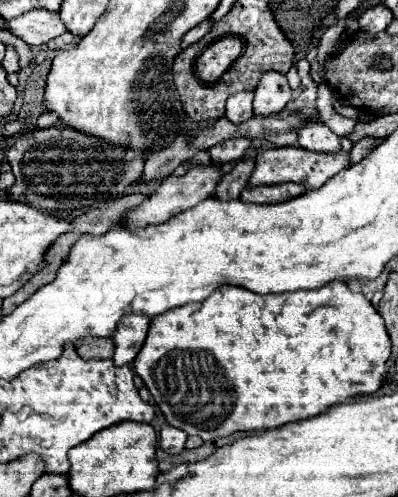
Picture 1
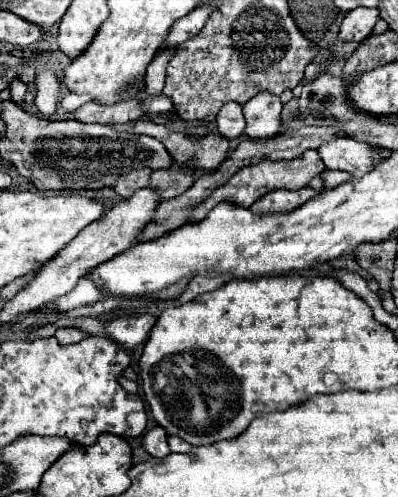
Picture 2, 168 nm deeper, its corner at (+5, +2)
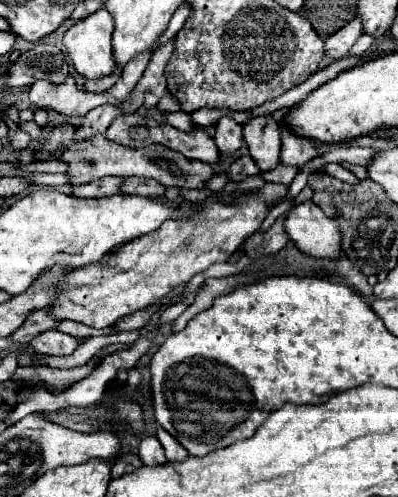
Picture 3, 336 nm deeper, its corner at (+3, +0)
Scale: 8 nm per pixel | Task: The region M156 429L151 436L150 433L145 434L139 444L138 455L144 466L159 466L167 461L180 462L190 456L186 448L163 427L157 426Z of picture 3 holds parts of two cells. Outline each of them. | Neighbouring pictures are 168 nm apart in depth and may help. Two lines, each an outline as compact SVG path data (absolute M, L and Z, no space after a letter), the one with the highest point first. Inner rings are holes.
M157 426L157 431L154 430L154 433L161 442L162 448L165 449L165 457L169 462L180 462L185 460L187 456L190 456L186 451L186 448L177 441L173 439L173 436L169 432L165 431L163 427Z
M147 433L143 436L139 444L139 458L143 461L144 466L159 466L166 464L165 449L162 448L161 442L157 439L155 433Z

